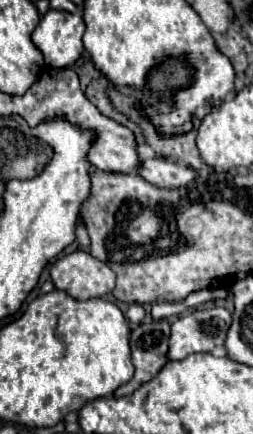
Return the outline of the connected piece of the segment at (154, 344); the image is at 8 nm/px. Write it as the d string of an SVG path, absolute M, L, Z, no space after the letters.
M144 321L140 323L132 333L130 333L130 349L132 349L132 363L134 363L134 377L126 383L126 385L120 385L116 391L114 391L114 397L124 397L124 395L130 395L134 393L142 383L150 381L166 363L166 351L168 351L168 333L170 333L170 323L168 321Z

